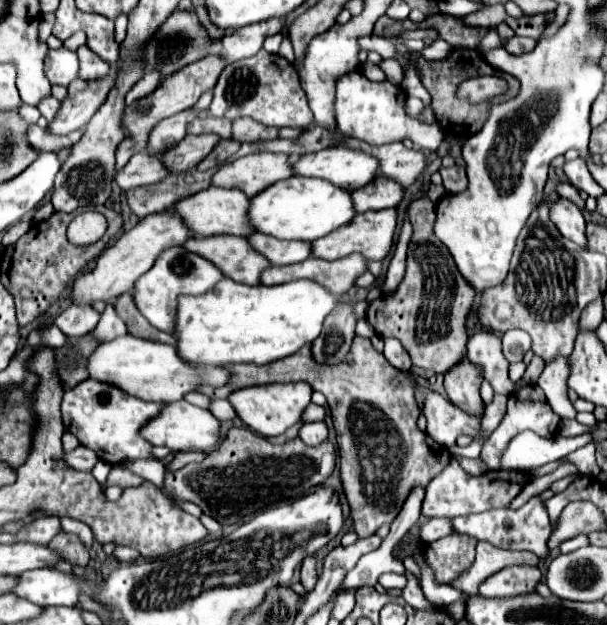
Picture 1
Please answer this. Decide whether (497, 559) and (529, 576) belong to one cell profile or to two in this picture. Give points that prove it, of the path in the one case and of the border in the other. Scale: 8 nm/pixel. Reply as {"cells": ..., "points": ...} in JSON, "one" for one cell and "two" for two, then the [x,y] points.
{"cells":"two","points":[[478,594],[479,585],[487,577],[490,577],[493,573],[498,573],[505,567],[516,564],[538,566]]}

